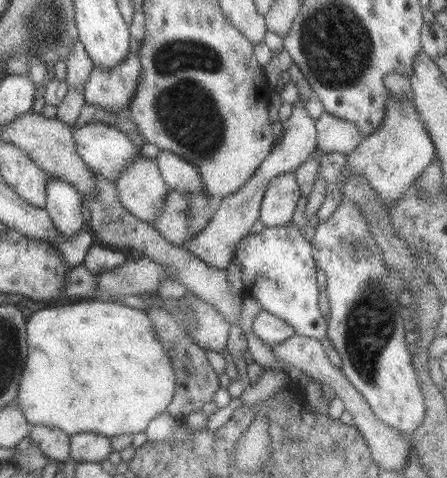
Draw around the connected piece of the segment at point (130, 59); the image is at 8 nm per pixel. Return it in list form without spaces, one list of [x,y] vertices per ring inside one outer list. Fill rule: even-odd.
[[[131,53],[109,70],[93,67],[82,87],[84,104],[112,114],[127,110],[141,72],[139,56]]]

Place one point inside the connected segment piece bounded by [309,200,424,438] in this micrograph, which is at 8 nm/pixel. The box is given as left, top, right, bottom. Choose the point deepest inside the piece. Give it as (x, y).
(364, 326)

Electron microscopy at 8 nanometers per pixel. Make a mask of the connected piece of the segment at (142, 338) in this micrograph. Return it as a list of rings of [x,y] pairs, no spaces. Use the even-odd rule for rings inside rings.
[[[90,300],[79,302],[77,304],[58,306],[54,308],[43,308],[33,312],[25,322],[25,344],[26,354],[23,368],[19,376],[17,384],[17,392],[11,404],[17,407],[19,412],[23,413],[25,421],[30,425],[43,425],[49,428],[56,428],[67,436],[79,434],[83,432],[92,432],[101,436],[119,436],[121,434],[137,434],[144,432],[147,423],[165,411],[169,400],[175,388],[175,375],[171,369],[171,359],[167,355],[167,349],[161,345],[161,341],[157,339],[157,333],[151,327],[151,321],[147,317],[145,310],[135,309],[121,305],[111,300]]]

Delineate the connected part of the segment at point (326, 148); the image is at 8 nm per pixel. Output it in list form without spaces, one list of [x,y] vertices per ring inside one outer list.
[[[323,111],[314,122],[316,129],[316,148],[323,153],[351,152],[362,139],[355,124],[344,122]]]

